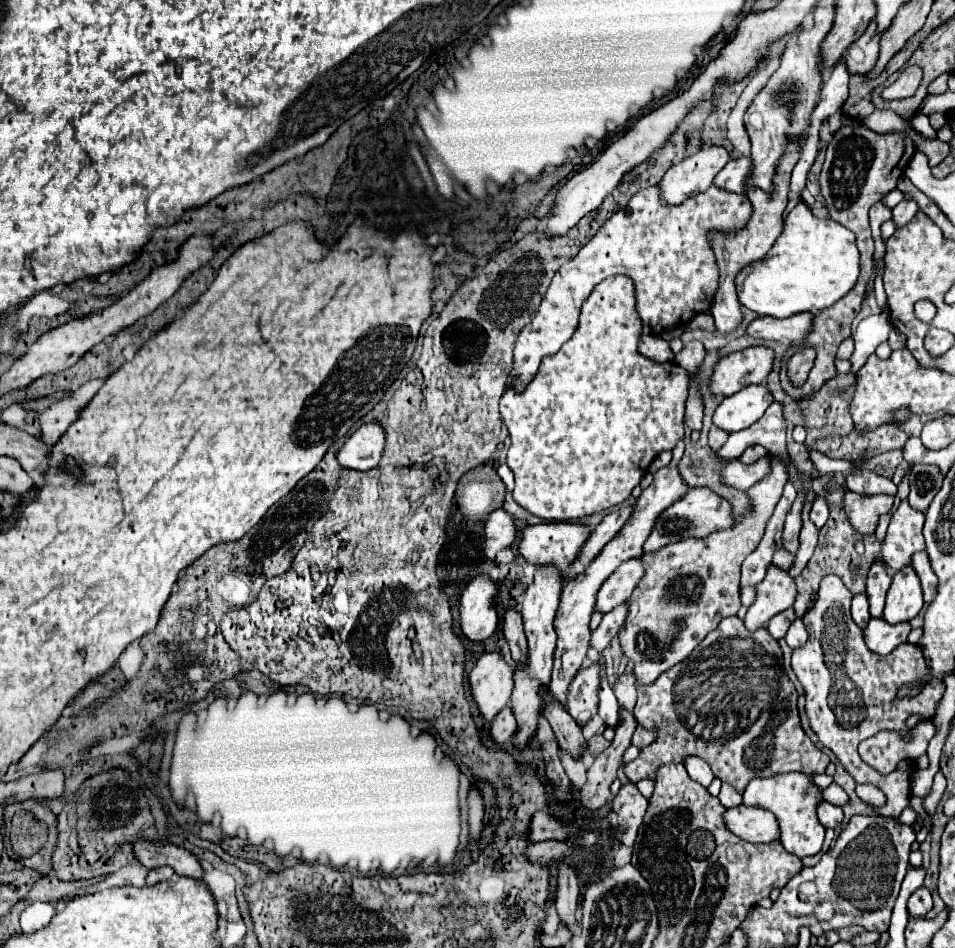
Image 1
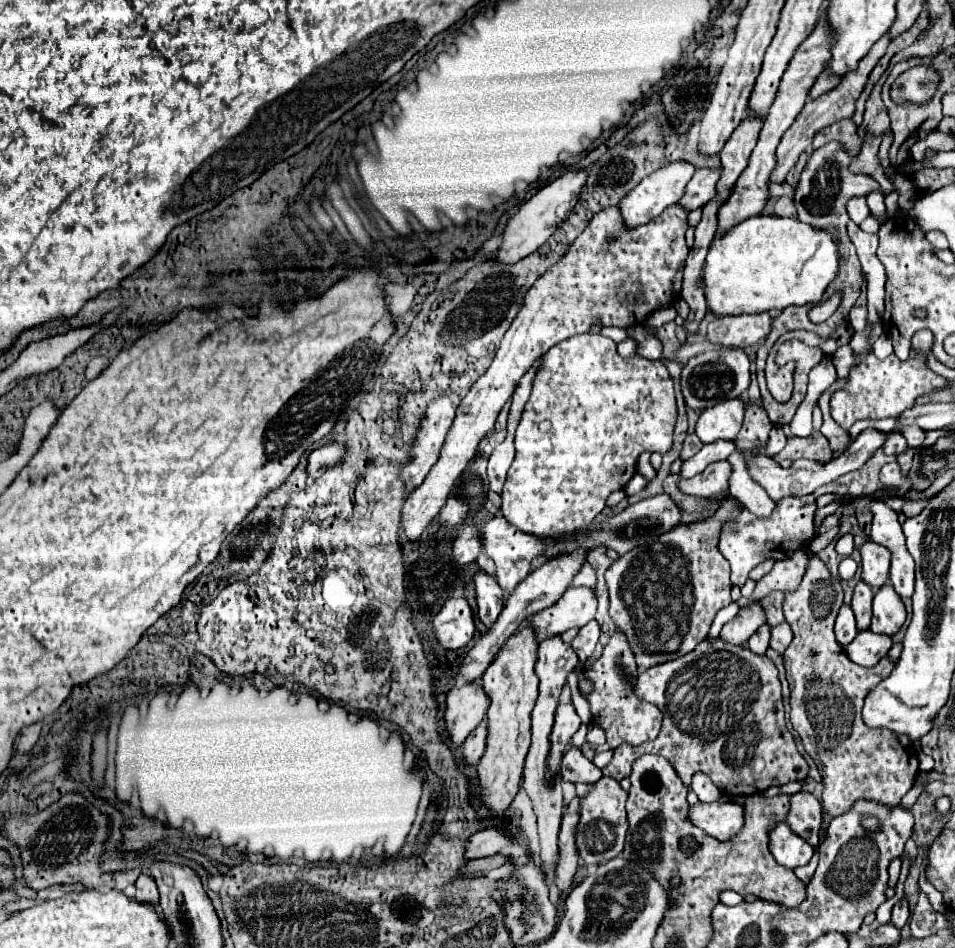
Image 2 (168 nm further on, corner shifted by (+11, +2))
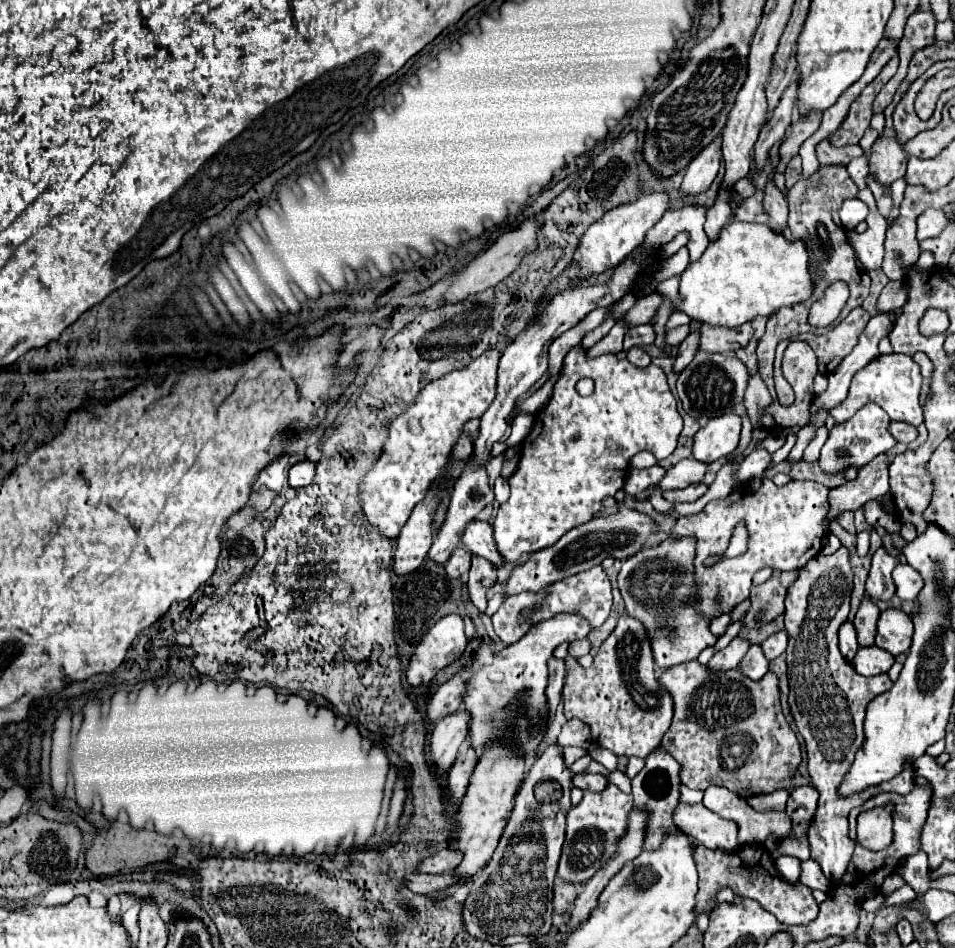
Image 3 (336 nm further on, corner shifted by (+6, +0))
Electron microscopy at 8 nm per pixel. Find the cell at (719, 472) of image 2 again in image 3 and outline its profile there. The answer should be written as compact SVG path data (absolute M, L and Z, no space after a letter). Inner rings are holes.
M693 483L693 485L689 485L689 487L685 487L685 489L669 489L669 491L665 491L663 495L665 495L667 501L675 503L675 501L695 501L695 499L699 499L705 491L707 491L707 485L705 485L705 483L697 483L697 485Z

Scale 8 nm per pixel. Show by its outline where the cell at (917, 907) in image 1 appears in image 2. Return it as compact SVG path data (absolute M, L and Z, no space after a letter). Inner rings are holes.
M902 899L902 901L898 901L896 905L894 905L894 909L892 909L892 925L896 925L898 929L902 929L904 925L906 925L906 921L908 921L908 917L910 917L910 911L908 911L908 901L906 899Z

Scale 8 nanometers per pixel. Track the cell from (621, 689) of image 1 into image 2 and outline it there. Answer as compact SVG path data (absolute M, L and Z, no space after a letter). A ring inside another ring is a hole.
M616 629L616 633L610 637L608 645L604 647L600 659L596 659L592 665L588 665L586 677L592 681L592 691L584 697L590 703L592 721L600 729L604 729L606 743L610 745L610 749L616 749L622 743L642 745L642 743L658 737L660 727L662 727L662 713L656 705L640 701L632 689L632 685L636 685L638 667L636 667L636 659L632 657L632 649L622 631Z

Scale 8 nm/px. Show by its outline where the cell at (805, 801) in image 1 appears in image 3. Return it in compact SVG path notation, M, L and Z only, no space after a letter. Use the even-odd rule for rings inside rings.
M781 855L777 857L775 861L775 867L777 871L781 873L781 877L789 883L797 883L799 877L801 877L801 861L797 857L791 857L791 855Z

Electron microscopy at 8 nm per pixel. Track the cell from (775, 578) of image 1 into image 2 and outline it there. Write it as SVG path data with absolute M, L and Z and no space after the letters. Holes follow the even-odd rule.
M752 603L722 627L720 637L730 645L746 645L748 637L752 637L760 625L764 625L764 611L758 603Z

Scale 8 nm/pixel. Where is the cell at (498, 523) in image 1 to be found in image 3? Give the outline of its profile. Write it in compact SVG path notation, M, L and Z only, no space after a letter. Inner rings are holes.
M457 547L457 549L453 551L453 555L449 557L447 565L445 565L447 575L453 577L453 579L465 575L465 573L471 569L471 557L473 557L473 555L467 553L463 547Z

